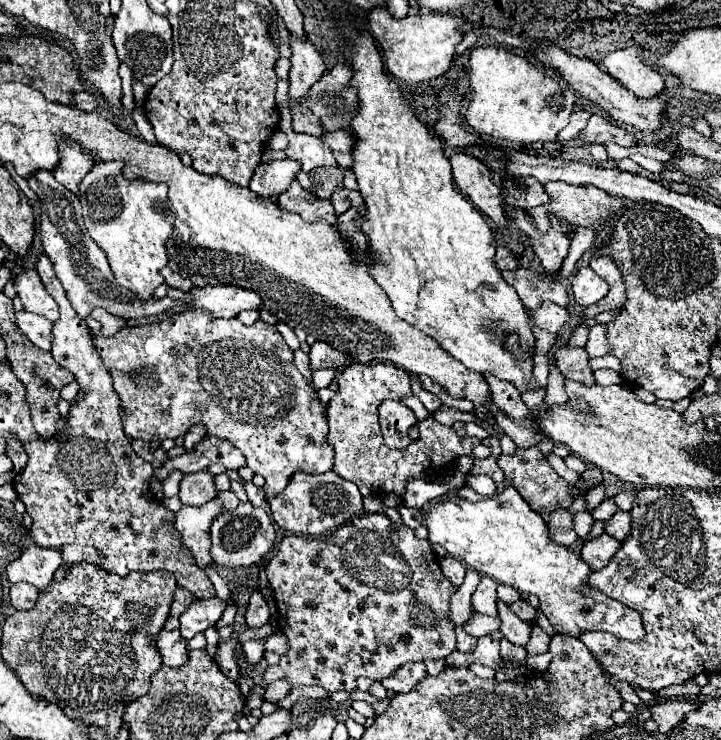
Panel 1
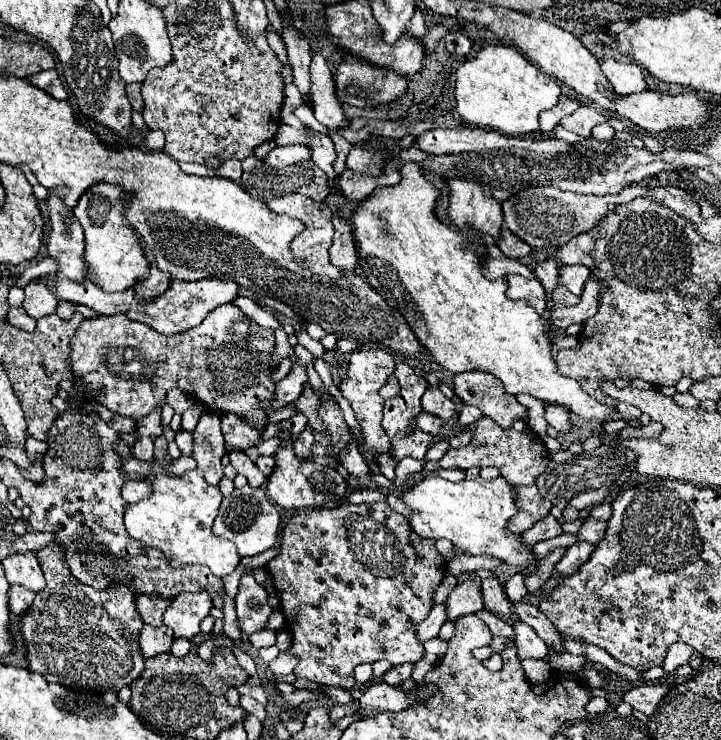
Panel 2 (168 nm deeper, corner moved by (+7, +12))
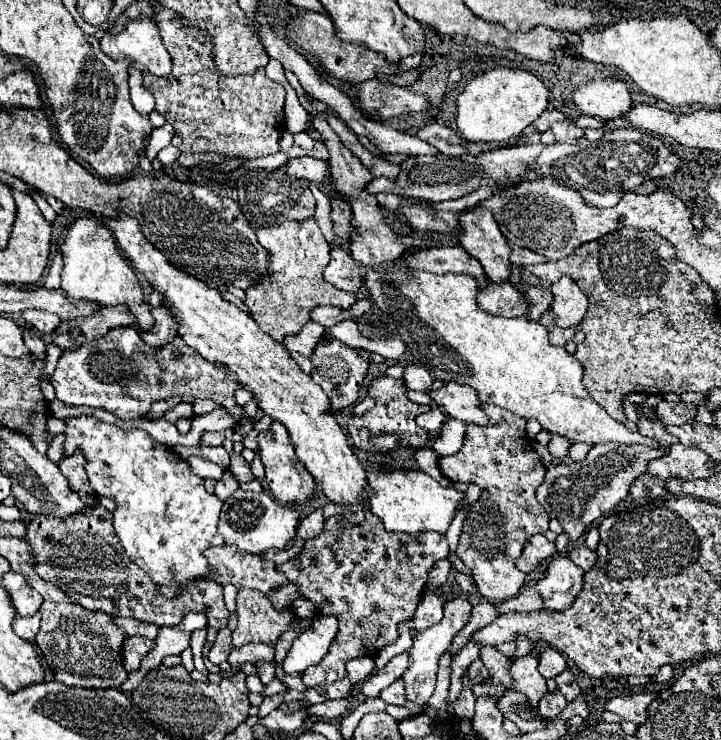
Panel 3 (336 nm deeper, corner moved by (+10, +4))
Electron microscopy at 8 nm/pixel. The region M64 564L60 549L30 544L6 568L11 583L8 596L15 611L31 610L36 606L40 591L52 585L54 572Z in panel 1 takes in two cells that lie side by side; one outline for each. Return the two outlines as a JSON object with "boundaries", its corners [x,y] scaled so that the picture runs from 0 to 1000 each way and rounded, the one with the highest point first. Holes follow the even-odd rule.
{"boundaries":[[[[44,734],[7,768],[7,776],[14,788],[37,786],[58,799],[72,791],[75,773],[86,762],[89,751],[83,742]]],[[[37,786],[15,788],[11,805],[21,826],[43,824],[50,819],[55,797]]]]}

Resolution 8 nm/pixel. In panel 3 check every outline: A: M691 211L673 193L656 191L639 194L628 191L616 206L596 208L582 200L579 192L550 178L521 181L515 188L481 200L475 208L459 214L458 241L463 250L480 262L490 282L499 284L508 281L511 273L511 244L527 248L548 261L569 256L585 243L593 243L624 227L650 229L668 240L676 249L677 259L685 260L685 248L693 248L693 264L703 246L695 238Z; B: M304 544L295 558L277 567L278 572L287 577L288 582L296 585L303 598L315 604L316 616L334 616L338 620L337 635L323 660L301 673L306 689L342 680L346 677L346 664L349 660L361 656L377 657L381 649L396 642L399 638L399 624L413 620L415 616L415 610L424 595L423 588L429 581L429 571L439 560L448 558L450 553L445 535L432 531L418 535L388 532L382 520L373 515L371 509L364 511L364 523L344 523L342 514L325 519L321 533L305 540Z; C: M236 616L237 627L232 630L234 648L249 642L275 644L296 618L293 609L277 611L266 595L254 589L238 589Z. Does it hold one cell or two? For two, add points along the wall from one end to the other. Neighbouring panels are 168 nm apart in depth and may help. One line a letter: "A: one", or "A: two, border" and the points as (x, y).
A: two, border (479, 205), (487, 208), (492, 213), (498, 229), (510, 244)
B: one
C: one

